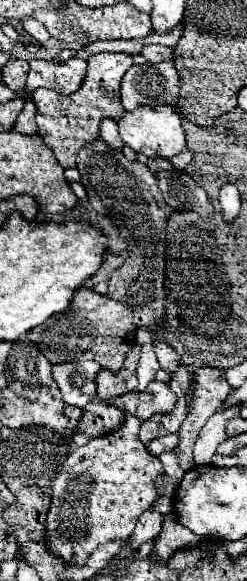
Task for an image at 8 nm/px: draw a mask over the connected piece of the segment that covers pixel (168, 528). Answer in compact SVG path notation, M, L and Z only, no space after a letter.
M167 520L165 522L165 530L157 536L153 552L151 552L151 560L161 560L161 564L167 564L169 556L185 546L195 546L199 544L203 538L197 534L191 534L191 530L183 528L181 524L177 524L175 520Z

